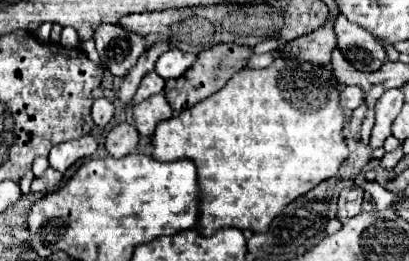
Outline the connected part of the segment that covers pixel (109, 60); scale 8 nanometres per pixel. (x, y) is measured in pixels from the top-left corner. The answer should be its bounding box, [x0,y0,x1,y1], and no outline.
[95,23,149,77]

